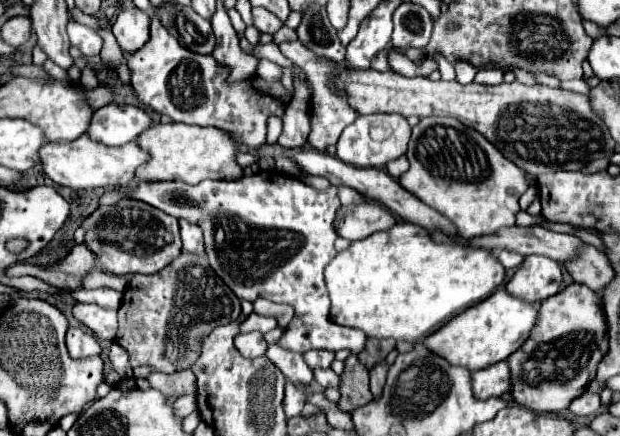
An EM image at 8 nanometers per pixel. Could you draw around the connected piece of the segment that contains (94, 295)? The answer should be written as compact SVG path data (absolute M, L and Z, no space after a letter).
M96 288L96 290L78 290L72 292L72 298L78 302L88 302L88 304L98 304L102 308L114 308L118 310L122 302L122 294L112 290L112 288Z

